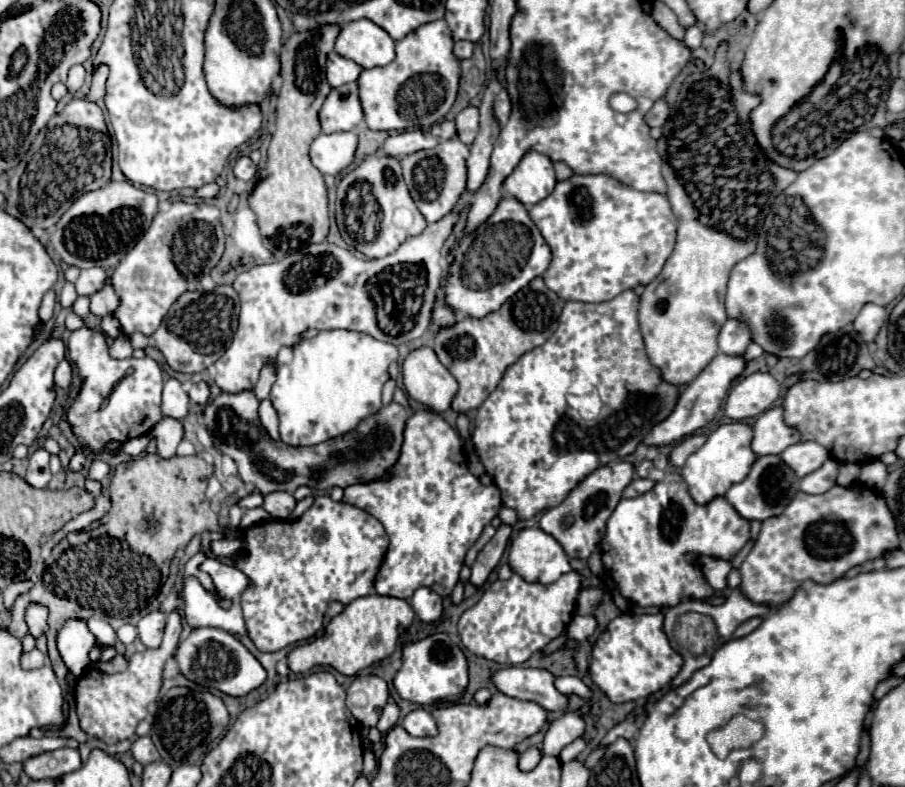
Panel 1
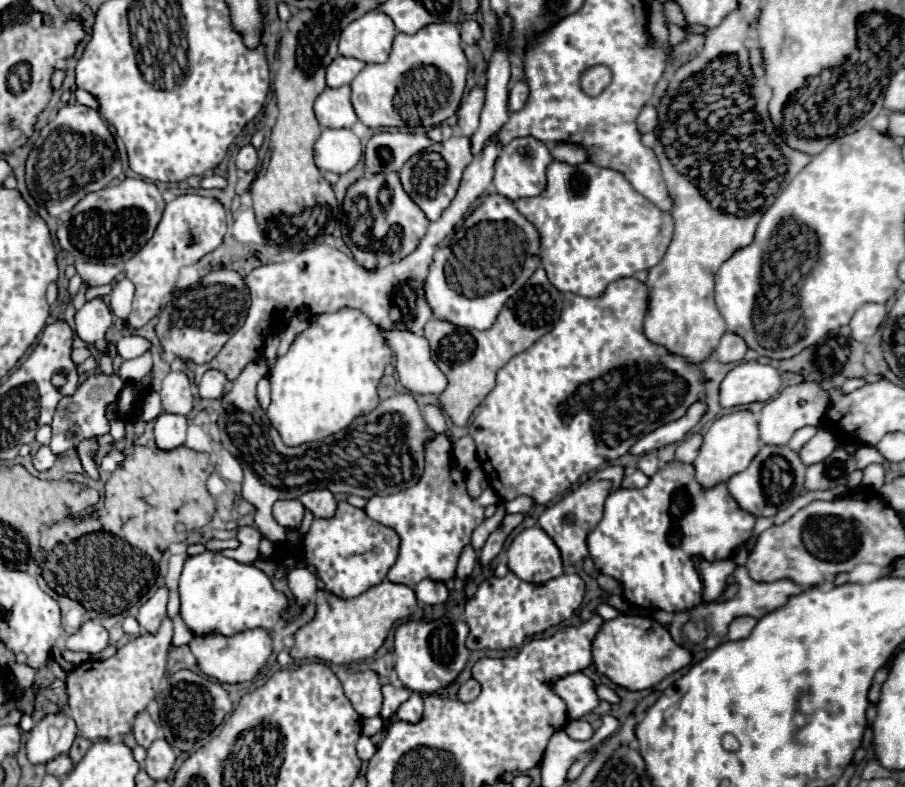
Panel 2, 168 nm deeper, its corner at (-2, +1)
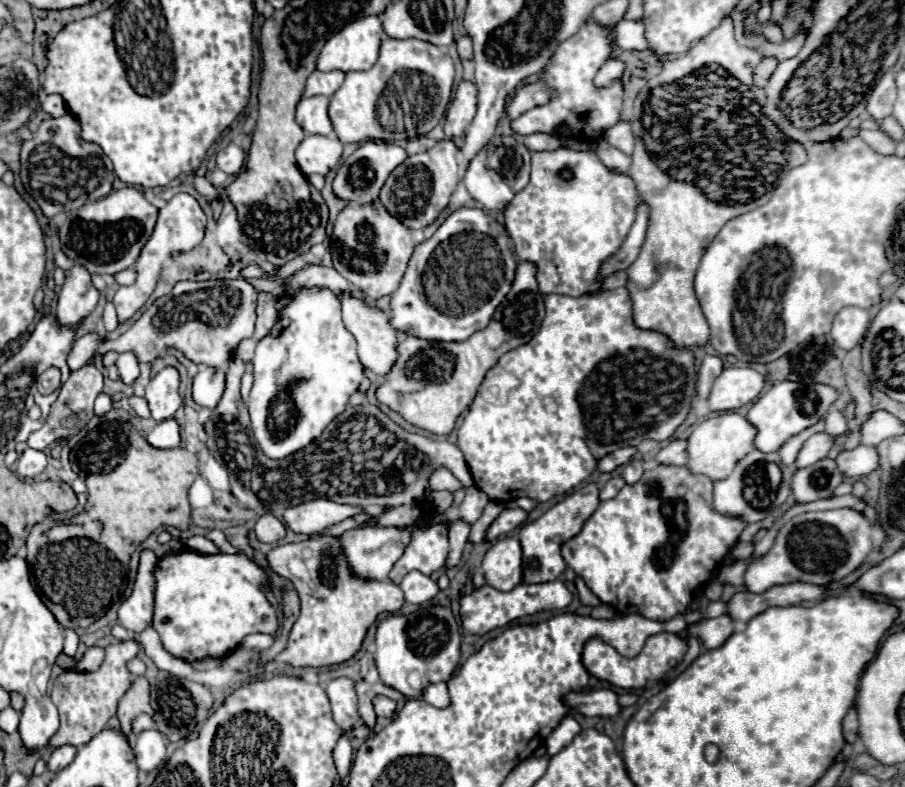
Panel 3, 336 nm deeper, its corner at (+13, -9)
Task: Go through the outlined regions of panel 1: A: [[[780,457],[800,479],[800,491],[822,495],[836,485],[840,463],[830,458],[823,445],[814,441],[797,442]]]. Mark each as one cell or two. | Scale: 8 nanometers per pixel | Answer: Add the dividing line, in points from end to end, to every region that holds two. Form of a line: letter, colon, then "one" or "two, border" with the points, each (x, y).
A: two, border (829, 458), (814, 470), (801, 480)

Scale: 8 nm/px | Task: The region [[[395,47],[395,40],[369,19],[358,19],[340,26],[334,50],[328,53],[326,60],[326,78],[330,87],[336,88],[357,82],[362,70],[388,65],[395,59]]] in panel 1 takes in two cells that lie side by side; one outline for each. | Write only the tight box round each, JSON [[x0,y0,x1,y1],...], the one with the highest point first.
[[334,19,396,70],[326,50,362,88]]

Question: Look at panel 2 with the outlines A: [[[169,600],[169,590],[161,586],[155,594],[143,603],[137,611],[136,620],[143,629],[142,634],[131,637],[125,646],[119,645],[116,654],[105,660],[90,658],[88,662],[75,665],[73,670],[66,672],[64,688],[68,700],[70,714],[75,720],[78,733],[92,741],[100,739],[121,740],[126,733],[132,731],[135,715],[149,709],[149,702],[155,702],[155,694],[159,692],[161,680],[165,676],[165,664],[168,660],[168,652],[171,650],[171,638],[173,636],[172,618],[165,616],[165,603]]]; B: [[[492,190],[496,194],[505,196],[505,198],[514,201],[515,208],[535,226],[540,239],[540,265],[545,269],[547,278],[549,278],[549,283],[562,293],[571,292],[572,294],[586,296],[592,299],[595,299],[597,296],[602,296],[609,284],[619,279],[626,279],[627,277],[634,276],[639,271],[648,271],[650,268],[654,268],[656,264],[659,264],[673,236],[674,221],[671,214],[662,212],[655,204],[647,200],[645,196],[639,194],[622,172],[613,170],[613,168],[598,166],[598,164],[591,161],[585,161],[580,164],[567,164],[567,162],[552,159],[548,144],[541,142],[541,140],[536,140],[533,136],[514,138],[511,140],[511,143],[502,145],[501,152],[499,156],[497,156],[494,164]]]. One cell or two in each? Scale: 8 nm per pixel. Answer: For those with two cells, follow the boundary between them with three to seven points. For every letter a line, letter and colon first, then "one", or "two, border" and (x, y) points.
A: two, border (165, 616), (159, 623), (155, 633), (143, 631)
B: two, border (552, 159), (545, 169), (546, 183), (544, 189), (537, 195), (522, 197), (514, 201)

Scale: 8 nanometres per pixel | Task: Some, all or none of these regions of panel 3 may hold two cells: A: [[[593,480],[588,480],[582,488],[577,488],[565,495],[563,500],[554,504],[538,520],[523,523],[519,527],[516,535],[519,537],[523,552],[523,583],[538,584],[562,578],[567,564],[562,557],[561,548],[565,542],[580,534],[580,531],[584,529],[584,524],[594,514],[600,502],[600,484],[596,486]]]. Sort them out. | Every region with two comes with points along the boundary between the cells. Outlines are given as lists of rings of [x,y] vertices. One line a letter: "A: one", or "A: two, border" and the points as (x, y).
A: one

